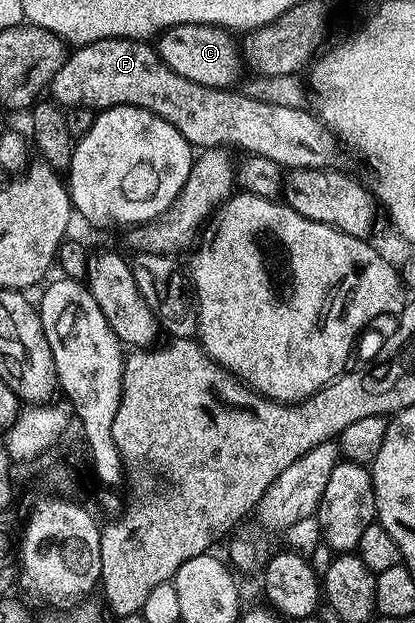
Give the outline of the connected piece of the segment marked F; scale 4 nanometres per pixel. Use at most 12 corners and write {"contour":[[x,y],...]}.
{"contour":[[140,38],[77,47],[51,99],[145,108],[196,150],[332,168],[303,108],[174,74]]}

